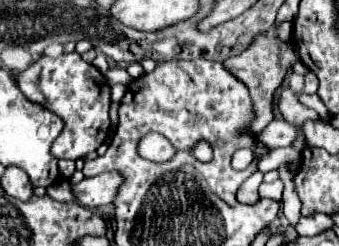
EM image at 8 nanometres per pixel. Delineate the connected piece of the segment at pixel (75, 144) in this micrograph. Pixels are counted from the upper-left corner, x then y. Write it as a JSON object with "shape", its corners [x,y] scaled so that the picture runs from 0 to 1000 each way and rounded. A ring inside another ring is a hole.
{"shape":[[[227,211],[180,220],[168,236],[121,228],[109,244],[109,260],[121,268],[115,366],[139,407],[133,439],[150,447],[156,463],[168,463],[192,496],[180,561],[168,561],[150,593],[150,626],[168,650],[251,642],[263,618],[280,618],[304,585],[304,569],[316,553],[316,520],[322,520],[316,455],[322,455],[322,423],[327,423],[327,358],[322,358],[310,309],[274,260],[245,252]]]}

